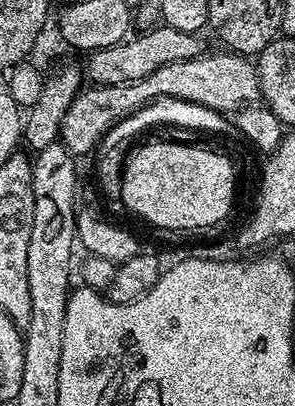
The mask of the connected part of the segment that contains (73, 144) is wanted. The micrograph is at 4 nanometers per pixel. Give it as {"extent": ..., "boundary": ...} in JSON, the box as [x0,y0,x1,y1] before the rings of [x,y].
{"extent":[59,53,260,155],"boundary":[[[204,53],[196,59],[175,61],[173,65],[163,65],[161,69],[149,73],[149,77],[121,82],[116,87],[91,85],[80,90],[73,105],[69,107],[69,113],[65,113],[59,139],[72,155],[87,155],[95,146],[98,148],[102,144],[108,131],[116,127],[125,116],[132,115],[140,107],[146,107],[160,97],[189,101],[220,113],[235,113],[254,104],[260,98],[256,64],[246,55],[223,54],[227,55]]]}

